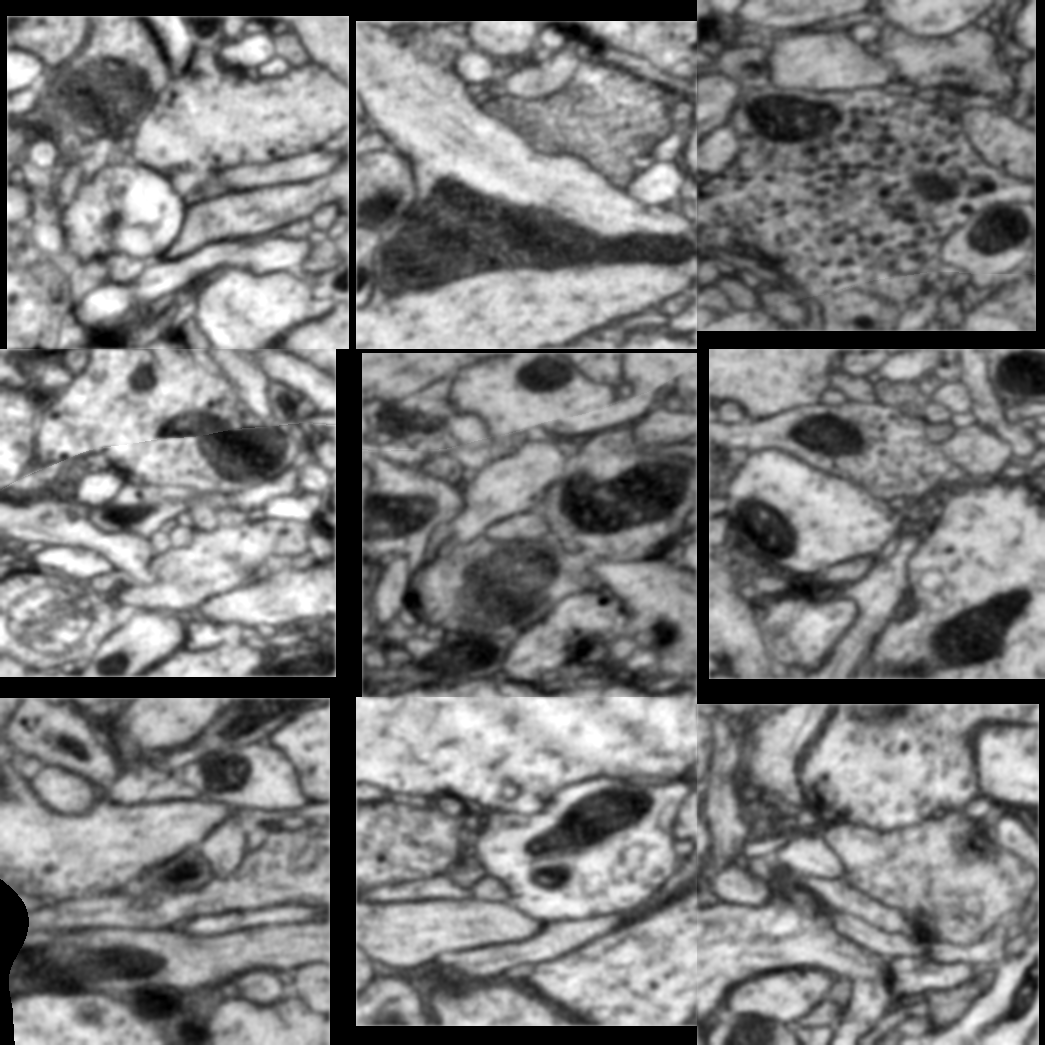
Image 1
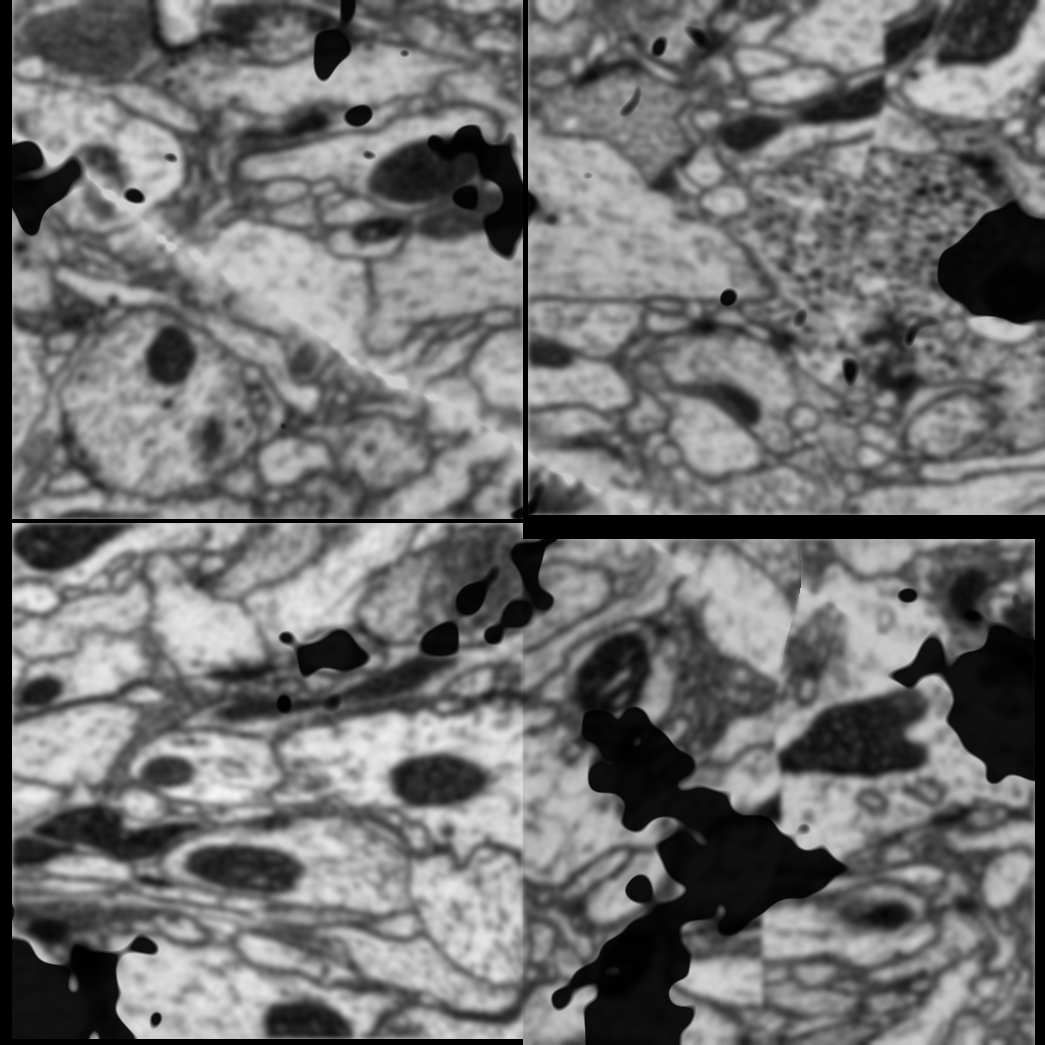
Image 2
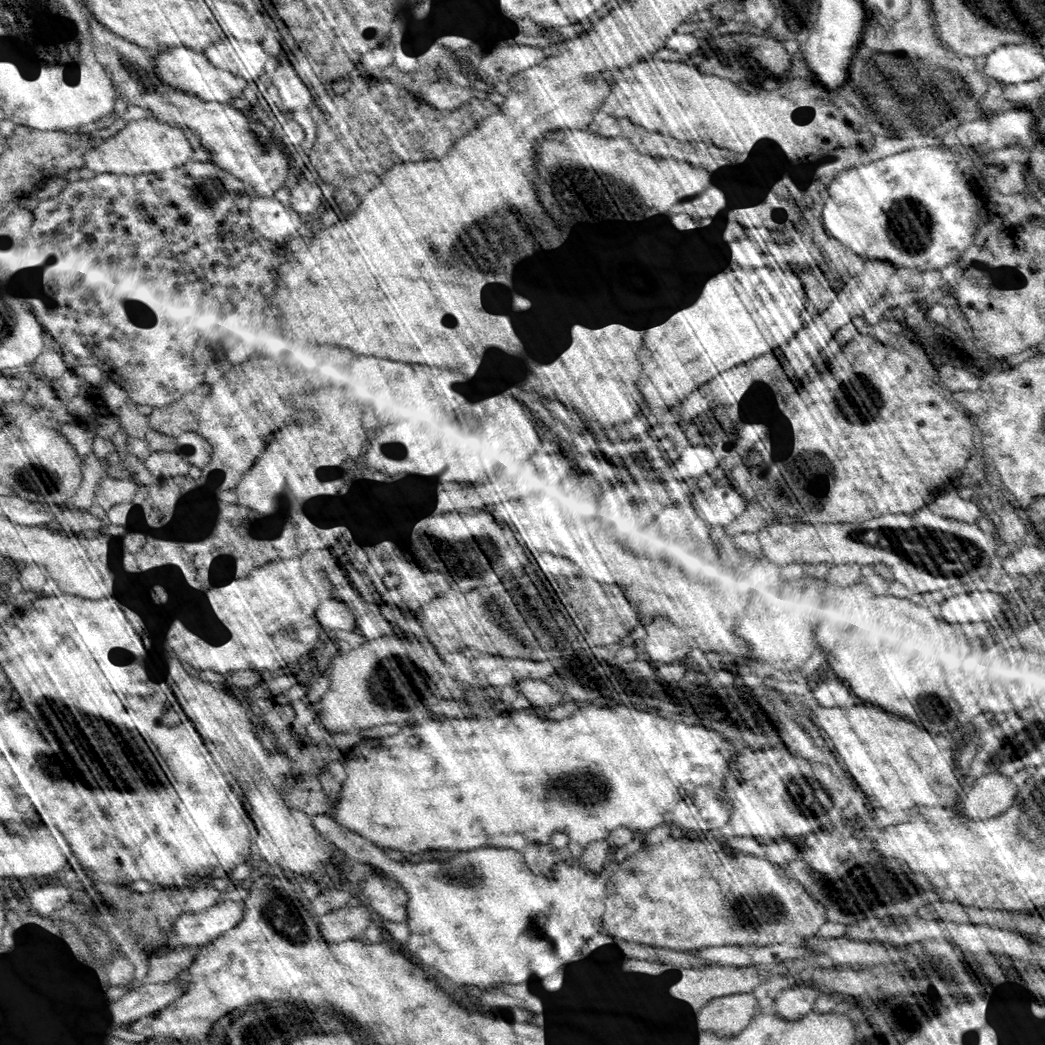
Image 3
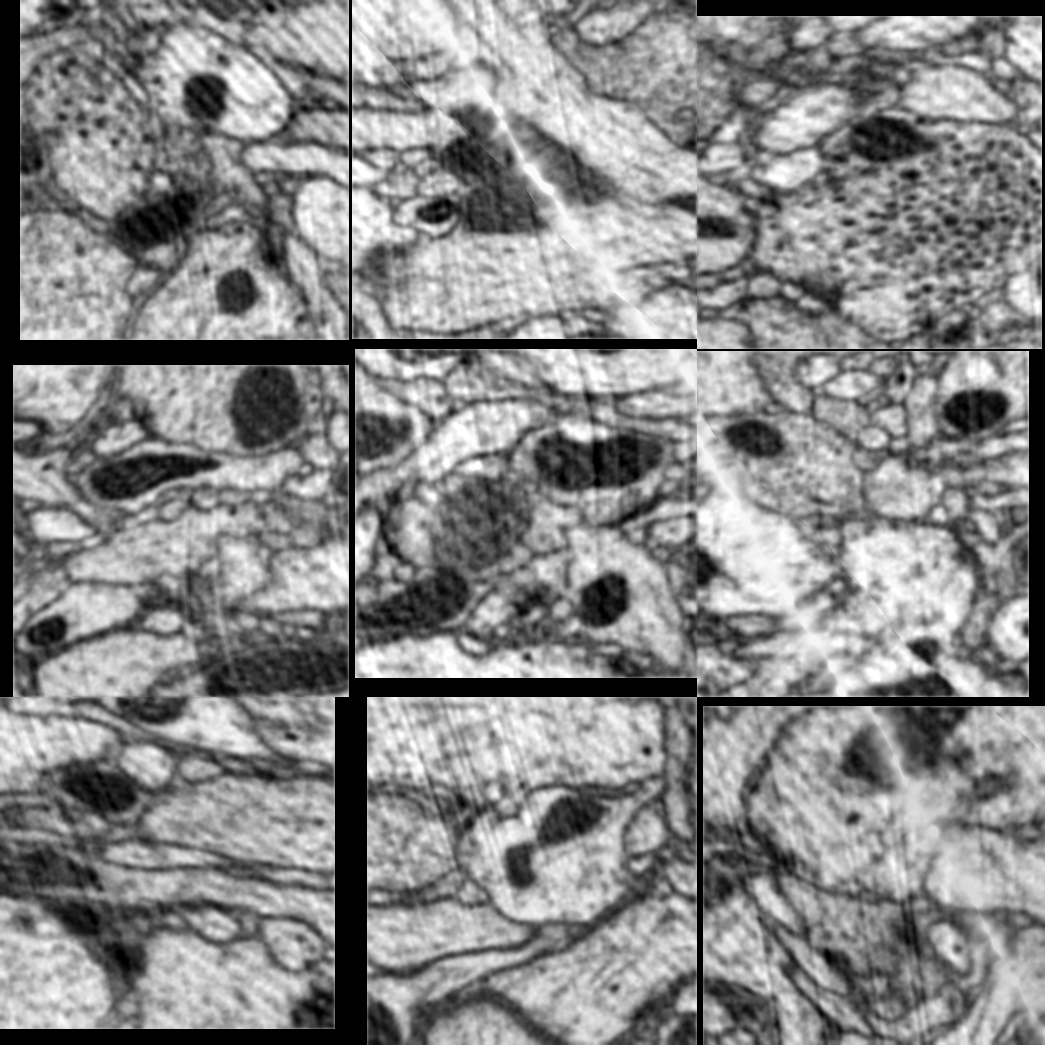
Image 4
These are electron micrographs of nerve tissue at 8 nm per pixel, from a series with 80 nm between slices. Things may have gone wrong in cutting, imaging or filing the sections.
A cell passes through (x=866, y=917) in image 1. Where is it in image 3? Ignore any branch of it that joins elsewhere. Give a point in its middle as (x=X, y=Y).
(x=161, y=970)

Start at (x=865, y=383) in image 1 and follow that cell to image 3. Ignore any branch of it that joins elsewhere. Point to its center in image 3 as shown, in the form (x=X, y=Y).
(x=251, y=403)

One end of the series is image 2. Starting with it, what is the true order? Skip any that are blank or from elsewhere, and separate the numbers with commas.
2, 3, 4, 1

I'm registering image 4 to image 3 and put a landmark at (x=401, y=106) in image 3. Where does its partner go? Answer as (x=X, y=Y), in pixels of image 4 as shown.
(x=630, y=46)

